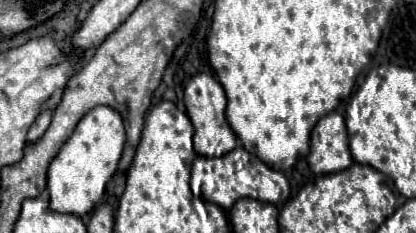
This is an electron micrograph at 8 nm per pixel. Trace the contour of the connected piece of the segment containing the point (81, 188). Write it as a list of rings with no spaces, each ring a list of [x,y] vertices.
[[[110,106],[92,108],[76,126],[74,134],[60,148],[56,158],[48,168],[48,192],[50,208],[64,214],[82,216],[102,200],[108,180],[114,176],[118,162],[122,158],[126,142],[124,120],[120,112]]]

